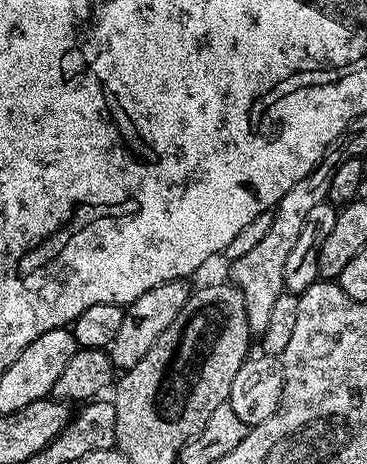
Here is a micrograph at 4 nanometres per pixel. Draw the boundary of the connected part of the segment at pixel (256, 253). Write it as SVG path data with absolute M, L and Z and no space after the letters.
M316 170L310 176L301 178L301 182L297 182L297 186L293 186L293 190L289 190L285 198L281 198L281 202L275 205L273 209L275 217L273 226L269 226L269 234L265 234L265 238L261 238L261 243L253 250L249 250L249 254L237 258L230 265L232 276L230 279L245 298L245 314L249 318L252 333L261 334L265 326L269 326L273 302L277 302L277 298L285 290L283 275L286 259L297 246L302 228L313 206L327 200L328 190L329 176L326 171L323 173L323 170Z

